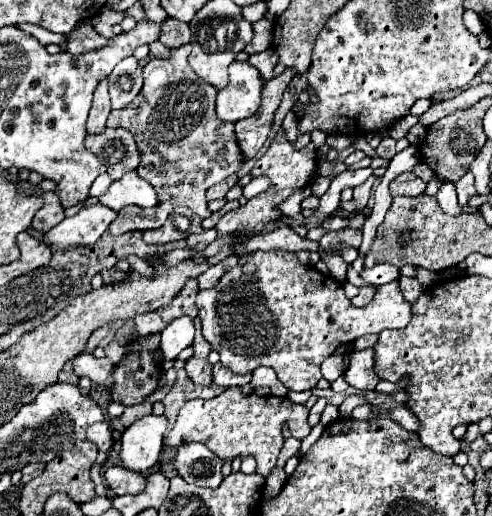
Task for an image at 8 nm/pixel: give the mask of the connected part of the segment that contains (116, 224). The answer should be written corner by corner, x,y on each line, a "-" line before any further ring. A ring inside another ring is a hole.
184,44
176,48
168,60
152,58
146,62
142,92
132,104
112,110
108,116
108,128
126,128
134,134
142,158
136,172
150,182
158,194
158,204
154,208
122,208
108,228
114,236
130,230
156,230
176,206
188,206
198,216
208,218
210,210
204,192
212,184
238,172
244,164
234,138
234,124
218,120
214,112
216,88
192,72
186,60
190,50
190,44

